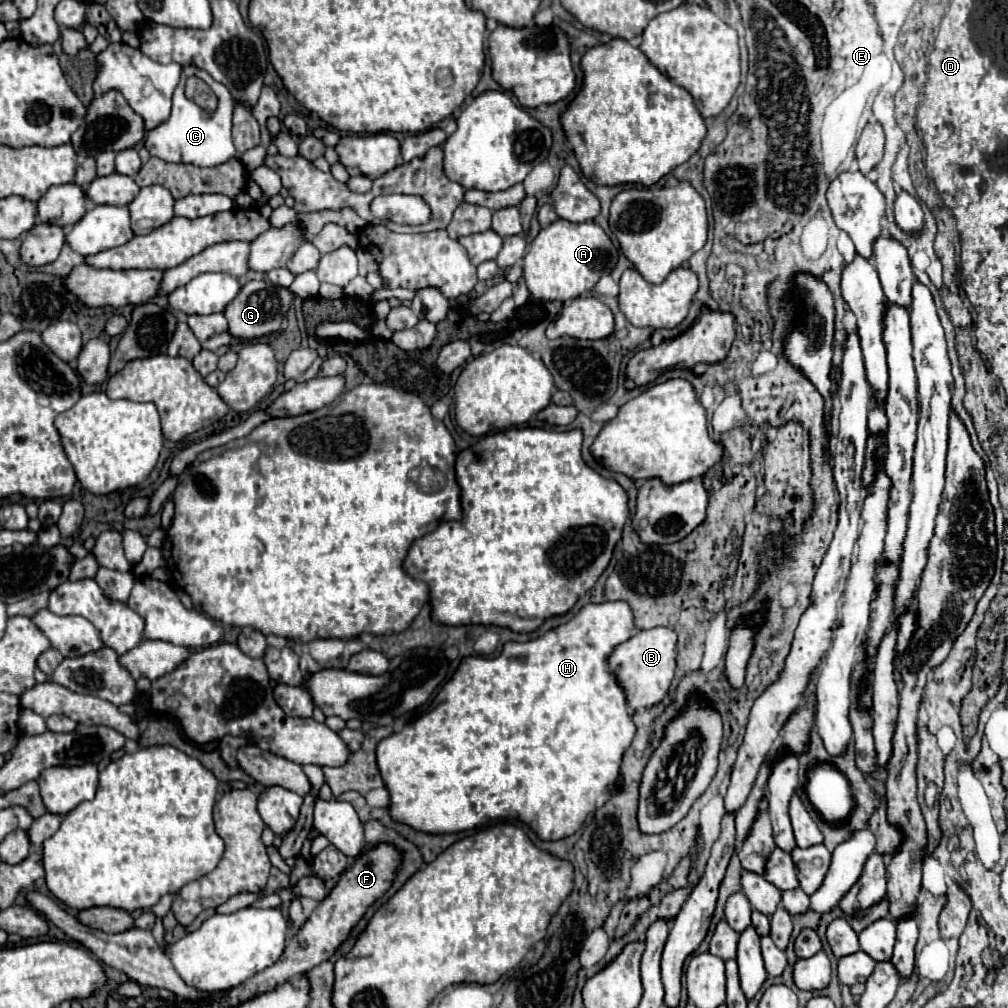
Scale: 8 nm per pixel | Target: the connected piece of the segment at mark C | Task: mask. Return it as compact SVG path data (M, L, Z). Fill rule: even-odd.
M182 66L182 78L180 78L180 84L176 86L174 90L174 98L172 98L172 114L166 122L158 124L156 128L148 130L146 132L146 148L152 156L158 156L166 162L184 162L184 164L194 164L194 166L218 166L218 164L224 164L226 160L240 160L248 172L264 166L266 162L266 150L272 142L272 136L270 132L266 130L266 120L270 116L278 116L280 114L280 102L278 102L278 96L276 92L270 88L270 86L264 86L262 88L262 94L260 94L260 100L258 104L254 106L252 114L256 116L258 124L260 124L260 132L262 132L262 142L254 148L254 150L248 150L244 154L238 154L234 144L232 144L232 138L230 138L230 128L232 128L232 108L234 108L234 102L232 102L232 96L228 92L226 86L222 86L220 82L216 82L208 72L196 68L196 66ZM188 76L198 76L202 78L210 88L212 92L216 94L218 98L218 108L216 112L210 116L206 114L202 108L194 106L186 96L184 96L184 82Z

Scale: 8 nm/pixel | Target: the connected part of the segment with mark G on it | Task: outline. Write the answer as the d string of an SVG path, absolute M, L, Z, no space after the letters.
M250 280L246 286L242 286L240 294L224 310L224 314L230 322L228 332L232 336L244 338L244 340L252 340L252 338L260 338L270 332L276 332L280 328L280 322L286 316L288 308L292 306L292 300L294 300L294 294L288 288L270 284L270 280Z

